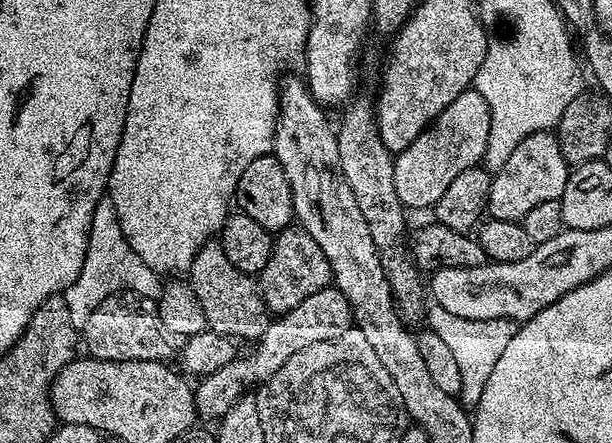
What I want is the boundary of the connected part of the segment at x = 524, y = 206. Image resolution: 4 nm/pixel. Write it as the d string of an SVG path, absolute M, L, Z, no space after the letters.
M541 130L516 144L512 151L512 156L504 160L502 166L493 171L490 179L490 195L486 205L490 218L496 220L508 220L509 222L521 222L524 216L528 216L531 208L536 208L540 204L546 203L547 200L559 200L564 192L564 184L568 184L568 176L572 167L566 161L561 144L558 142L557 133Z

